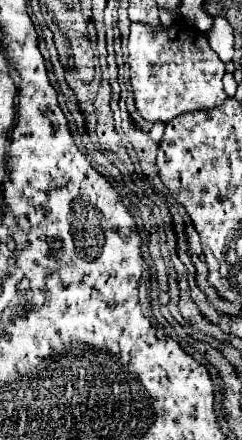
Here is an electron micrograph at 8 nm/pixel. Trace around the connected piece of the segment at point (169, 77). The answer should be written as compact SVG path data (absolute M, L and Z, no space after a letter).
M174 21L172 27L146 29L132 25L128 37L128 81L134 91L136 111L150 123L170 123L174 117L198 109L214 109L226 101L222 77L224 63L210 49L206 35L198 35L188 25Z

